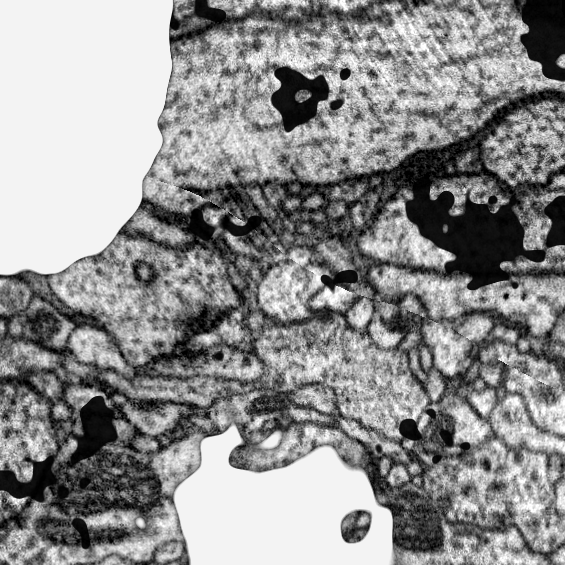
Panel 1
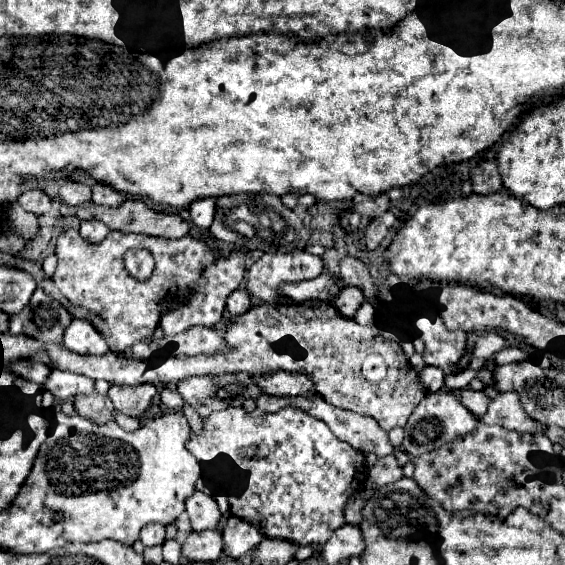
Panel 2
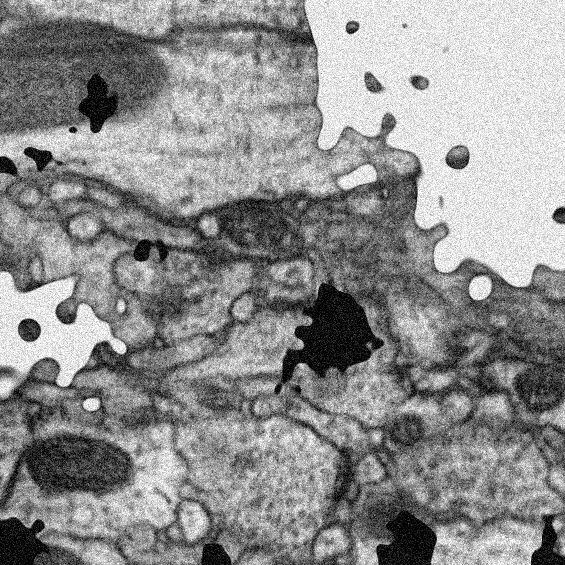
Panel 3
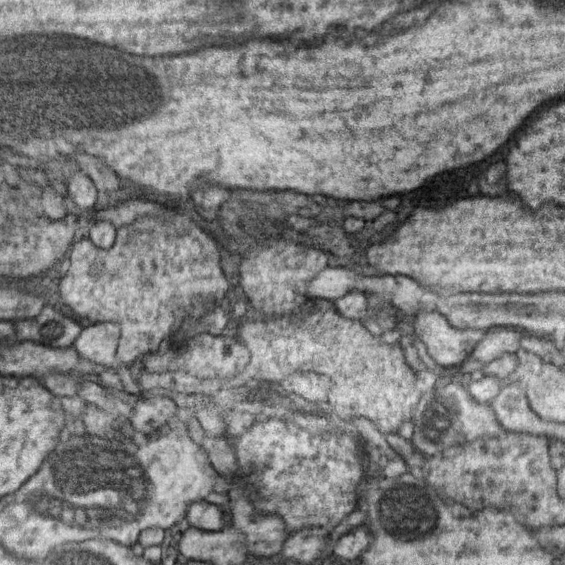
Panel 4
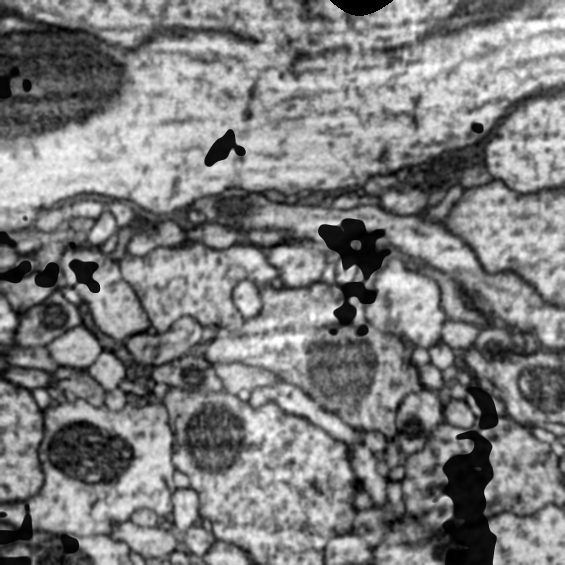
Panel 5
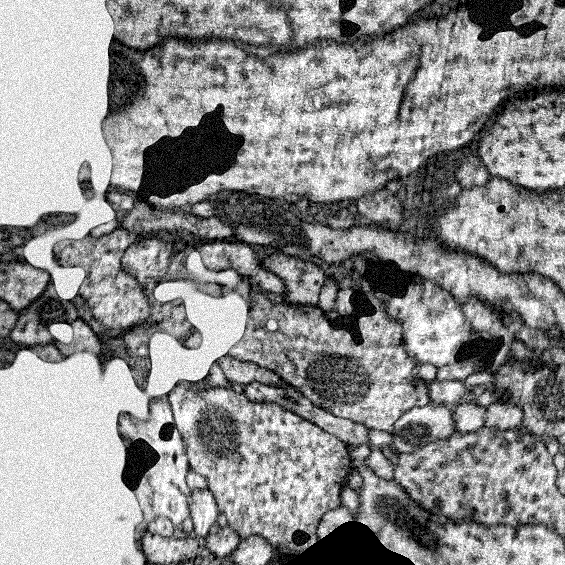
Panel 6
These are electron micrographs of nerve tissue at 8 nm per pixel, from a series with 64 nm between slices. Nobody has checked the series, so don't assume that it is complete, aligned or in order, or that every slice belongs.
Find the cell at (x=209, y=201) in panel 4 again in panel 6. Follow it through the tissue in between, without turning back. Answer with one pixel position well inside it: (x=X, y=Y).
(x=204, y=210)

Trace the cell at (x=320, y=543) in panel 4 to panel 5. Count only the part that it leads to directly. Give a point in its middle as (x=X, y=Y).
(x=229, y=559)

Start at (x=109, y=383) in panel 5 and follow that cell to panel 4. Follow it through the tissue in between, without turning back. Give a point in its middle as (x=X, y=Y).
(x=152, y=413)

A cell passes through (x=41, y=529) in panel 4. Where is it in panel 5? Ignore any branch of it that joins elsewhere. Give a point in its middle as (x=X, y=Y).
(x=99, y=467)

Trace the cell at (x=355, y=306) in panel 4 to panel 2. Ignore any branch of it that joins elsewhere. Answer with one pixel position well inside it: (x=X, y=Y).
(x=352, y=298)

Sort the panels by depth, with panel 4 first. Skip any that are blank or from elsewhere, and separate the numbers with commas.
4, 1, 2, 3, 6, 5

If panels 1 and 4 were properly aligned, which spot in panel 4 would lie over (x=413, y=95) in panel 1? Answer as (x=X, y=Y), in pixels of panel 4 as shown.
(x=438, y=105)

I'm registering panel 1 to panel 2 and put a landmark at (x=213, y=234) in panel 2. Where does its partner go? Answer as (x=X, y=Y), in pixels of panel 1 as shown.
(x=224, y=248)

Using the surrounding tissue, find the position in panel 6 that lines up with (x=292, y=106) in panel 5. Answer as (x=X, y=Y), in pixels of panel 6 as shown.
(x=279, y=107)

